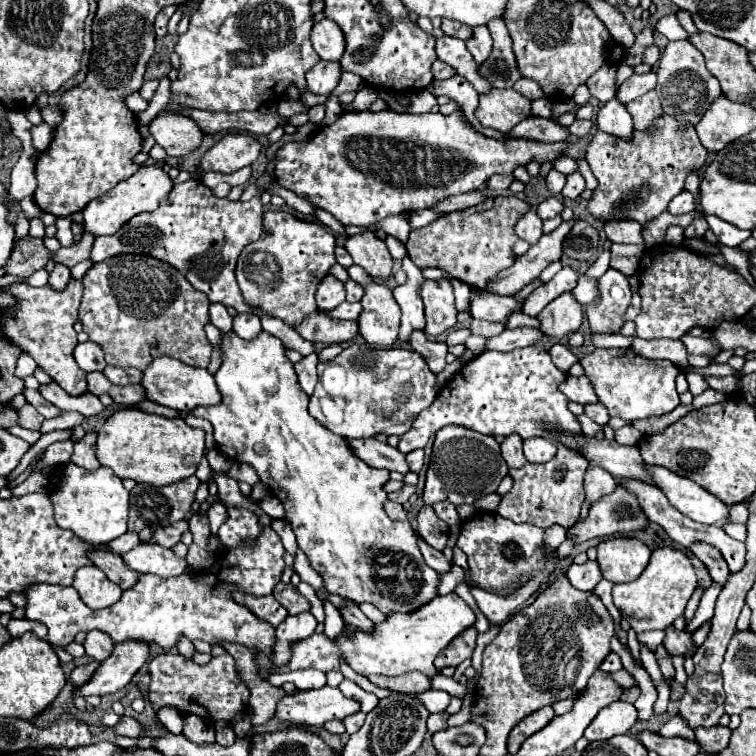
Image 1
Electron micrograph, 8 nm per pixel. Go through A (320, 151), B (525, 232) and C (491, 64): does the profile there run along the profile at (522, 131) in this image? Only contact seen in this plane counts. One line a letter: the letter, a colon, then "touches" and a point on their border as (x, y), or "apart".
A: touches (535, 141)
B: apart
C: apart

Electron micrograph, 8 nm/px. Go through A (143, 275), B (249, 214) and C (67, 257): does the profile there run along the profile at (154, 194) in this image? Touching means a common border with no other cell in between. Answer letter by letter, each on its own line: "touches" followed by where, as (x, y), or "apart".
A: apart
B: touches (136, 214)
C: touches (89, 233)

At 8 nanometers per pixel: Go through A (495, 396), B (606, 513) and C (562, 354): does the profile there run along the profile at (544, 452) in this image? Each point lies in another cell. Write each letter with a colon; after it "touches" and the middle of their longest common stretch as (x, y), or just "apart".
A: touches (544, 438)
B: apart
C: apart

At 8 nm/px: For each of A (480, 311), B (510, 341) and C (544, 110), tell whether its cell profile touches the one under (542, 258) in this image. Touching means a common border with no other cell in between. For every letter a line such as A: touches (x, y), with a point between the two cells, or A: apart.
A: touches (498, 293)
B: apart
C: apart

